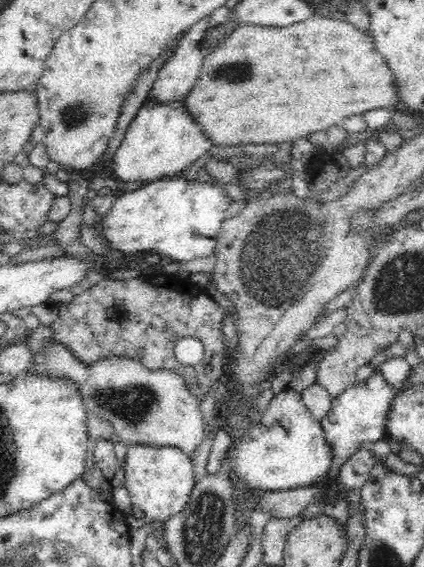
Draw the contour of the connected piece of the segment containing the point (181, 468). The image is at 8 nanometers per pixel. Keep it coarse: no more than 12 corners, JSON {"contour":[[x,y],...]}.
{"contour":[[130,444],[123,469],[144,523],[164,523],[195,485],[191,456]]}

